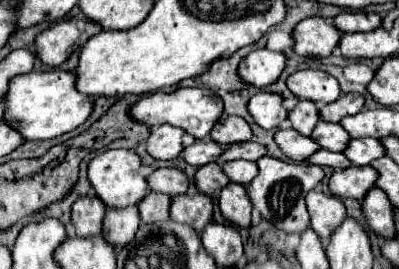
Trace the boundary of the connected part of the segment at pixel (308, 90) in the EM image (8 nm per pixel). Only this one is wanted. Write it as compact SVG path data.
M299 70L287 78L287 86L295 96L313 102L329 104L341 96L339 82L323 70Z

